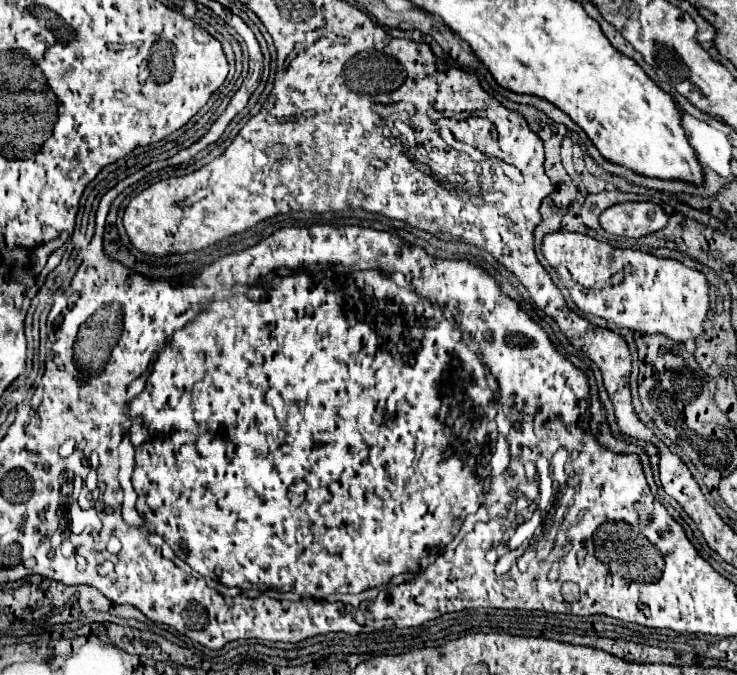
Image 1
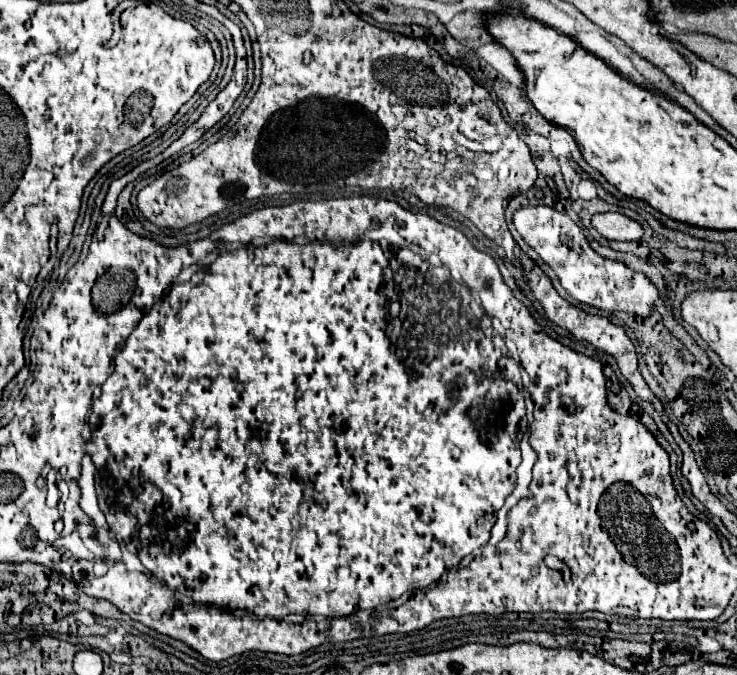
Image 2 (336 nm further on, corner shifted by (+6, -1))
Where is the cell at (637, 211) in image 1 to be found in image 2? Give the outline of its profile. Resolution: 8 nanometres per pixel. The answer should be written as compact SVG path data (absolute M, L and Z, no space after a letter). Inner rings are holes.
M604 212L592 216L592 226L602 234L606 240L618 240L618 242L632 242L640 240L644 230L638 222L630 220L624 214L618 212Z

